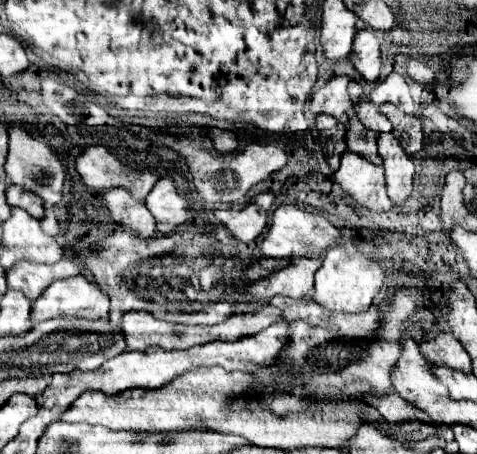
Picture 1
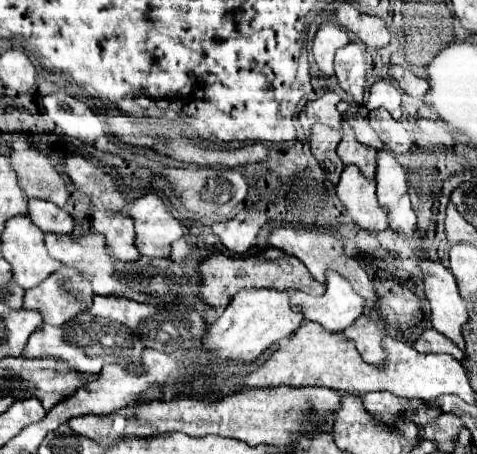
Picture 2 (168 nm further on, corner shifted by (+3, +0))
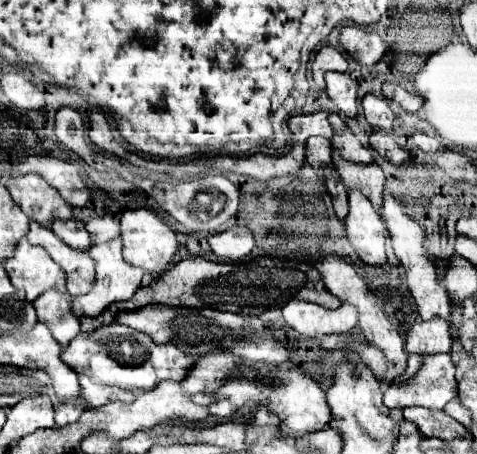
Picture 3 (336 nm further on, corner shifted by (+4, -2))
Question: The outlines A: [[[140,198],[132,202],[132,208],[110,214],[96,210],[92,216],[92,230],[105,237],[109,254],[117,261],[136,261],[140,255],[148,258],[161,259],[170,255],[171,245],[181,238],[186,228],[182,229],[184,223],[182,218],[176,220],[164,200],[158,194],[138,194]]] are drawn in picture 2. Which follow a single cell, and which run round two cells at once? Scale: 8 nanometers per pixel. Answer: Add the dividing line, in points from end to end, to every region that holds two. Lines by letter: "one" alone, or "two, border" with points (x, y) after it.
A: two, border (127, 211), (135, 229), (136, 249), (141, 254)

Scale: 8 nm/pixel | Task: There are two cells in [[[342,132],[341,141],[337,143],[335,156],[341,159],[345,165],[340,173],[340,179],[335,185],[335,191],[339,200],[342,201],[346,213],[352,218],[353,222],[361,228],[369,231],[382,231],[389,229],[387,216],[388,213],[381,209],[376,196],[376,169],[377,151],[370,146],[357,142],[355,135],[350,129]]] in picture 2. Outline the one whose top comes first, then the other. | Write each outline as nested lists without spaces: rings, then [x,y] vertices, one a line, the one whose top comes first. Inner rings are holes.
[[[350,129],[347,130],[347,133],[342,132],[341,141],[337,143],[336,158],[341,159],[344,165],[355,164],[365,177],[375,179],[377,169],[376,149],[362,144],[362,142],[357,142]]]
[[[355,164],[345,165],[340,173],[340,179],[335,185],[335,191],[339,200],[342,201],[346,213],[352,218],[353,222],[361,228],[369,231],[382,231],[389,229],[387,216],[388,213],[381,209],[376,196],[376,181],[365,177]]]

